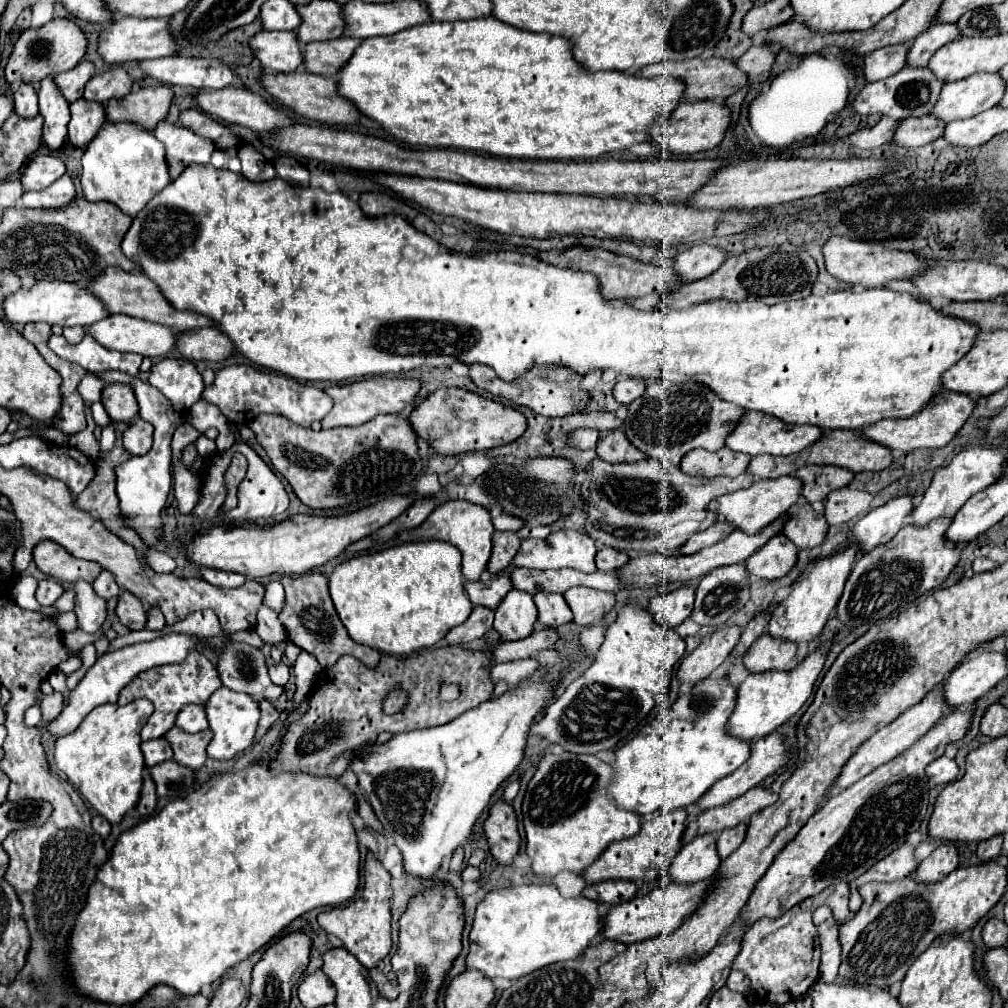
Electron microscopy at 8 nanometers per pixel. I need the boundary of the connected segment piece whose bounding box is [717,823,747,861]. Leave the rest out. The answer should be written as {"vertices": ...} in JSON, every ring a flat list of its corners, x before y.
{"vertices":[[741,823,737,827,731,827,731,829,725,829,723,833,719,833,717,837,717,855,723,859,727,859,735,849,739,849,739,845,743,843,743,837,745,837,745,829,747,825]]}

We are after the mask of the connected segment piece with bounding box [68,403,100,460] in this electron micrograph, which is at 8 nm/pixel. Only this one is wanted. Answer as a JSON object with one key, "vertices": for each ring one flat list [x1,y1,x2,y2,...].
{"vertices":[[87,403,85,411,87,427,78,433,71,435,68,444,70,447,76,447,84,455,89,457,89,459,96,460,100,452,100,445,94,436,96,424,91,415,90,405,90,403]]}

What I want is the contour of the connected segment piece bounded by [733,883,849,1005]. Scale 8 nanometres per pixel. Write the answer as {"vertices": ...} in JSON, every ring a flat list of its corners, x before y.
{"vertices":[[839,883,821,893,803,899,799,905,791,907,775,921,757,921,747,933,745,941,741,943,741,951,733,961,733,971,745,973,751,981,751,987,757,993,765,993,767,1003,785,1003,803,997,813,983,819,981,819,955,821,955,821,937,817,925,813,923,813,913,817,907,825,905,833,911,837,923,849,917,849,885]]}

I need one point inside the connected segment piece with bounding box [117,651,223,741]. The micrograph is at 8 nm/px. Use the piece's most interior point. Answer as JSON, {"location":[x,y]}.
{"location":[170,687]}

